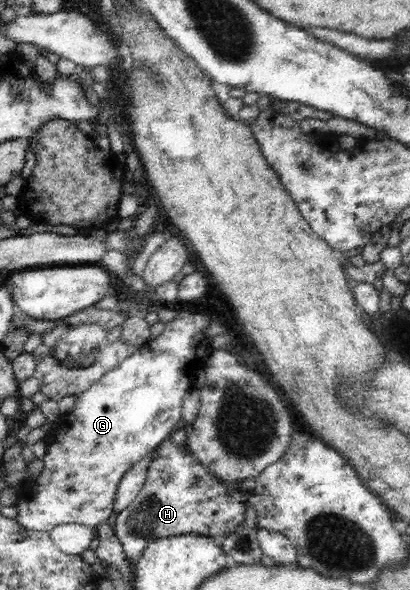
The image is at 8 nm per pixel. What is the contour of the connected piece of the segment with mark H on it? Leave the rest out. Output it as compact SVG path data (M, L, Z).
M168 437L153 452L146 480L132 504L113 518L115 534L120 541L123 558L127 562L135 563L146 550L148 543L155 542L156 539L170 539L175 536L204 537L222 546L227 536L234 535L245 527L244 513L249 502L248 498L248 492L227 488L224 483L215 479L204 465L200 465L196 458L193 458L187 444L177 446L172 442L171 437Z

